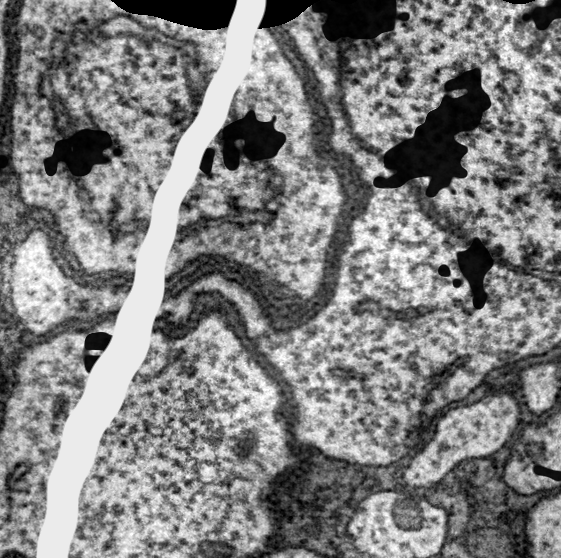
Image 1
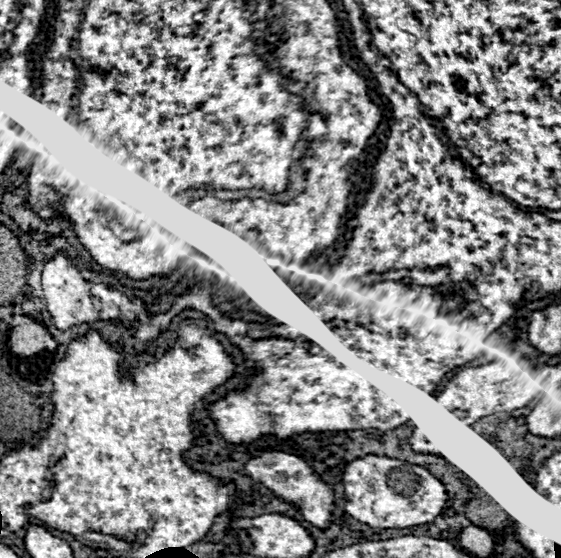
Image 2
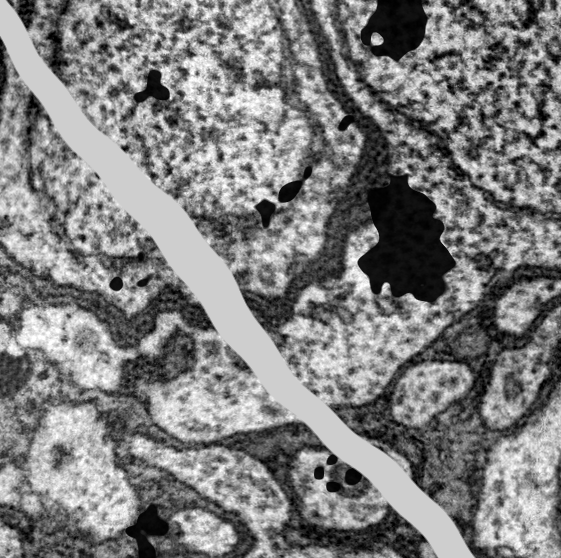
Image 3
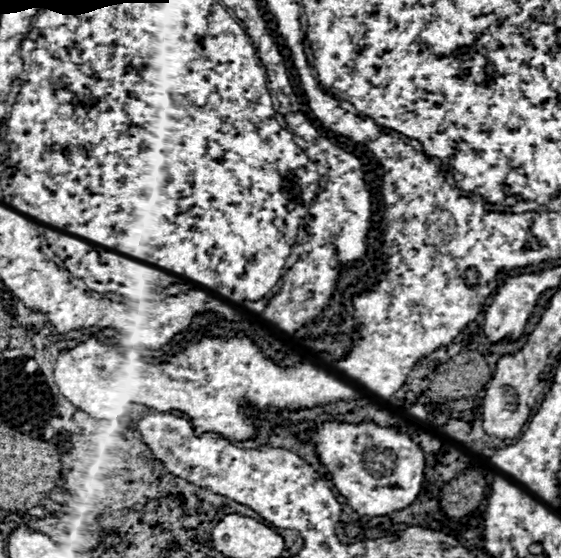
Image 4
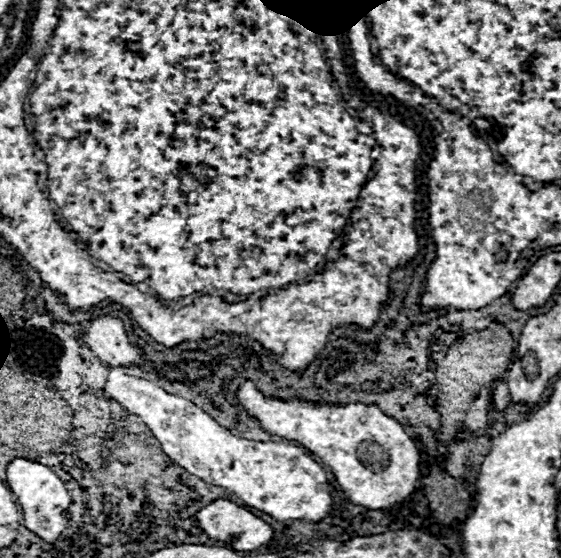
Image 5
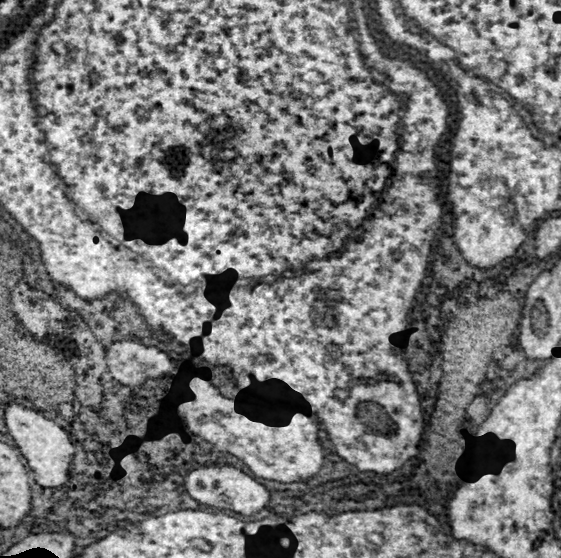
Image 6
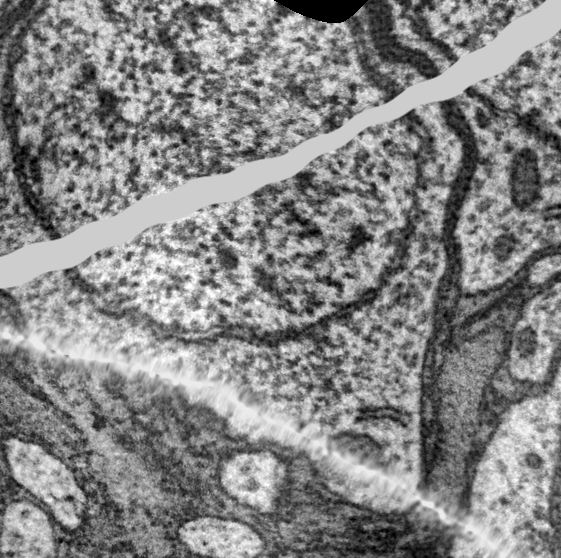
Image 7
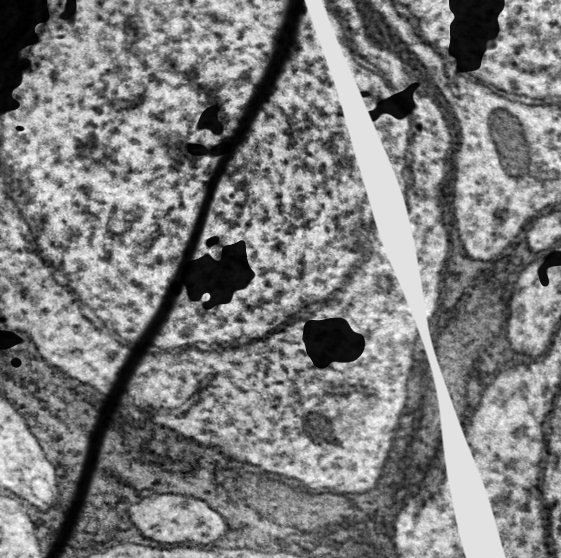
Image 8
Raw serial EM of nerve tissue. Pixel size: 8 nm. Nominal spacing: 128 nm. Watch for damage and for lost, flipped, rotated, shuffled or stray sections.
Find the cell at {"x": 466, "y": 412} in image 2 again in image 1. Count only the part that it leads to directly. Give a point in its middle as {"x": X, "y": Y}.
{"x": 480, "y": 430}

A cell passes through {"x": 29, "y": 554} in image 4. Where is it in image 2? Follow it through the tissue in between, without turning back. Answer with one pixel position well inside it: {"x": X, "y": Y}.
{"x": 53, "y": 557}

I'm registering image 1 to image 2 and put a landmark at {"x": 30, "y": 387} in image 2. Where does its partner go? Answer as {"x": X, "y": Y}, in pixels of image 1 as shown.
{"x": 0, "y": 414}

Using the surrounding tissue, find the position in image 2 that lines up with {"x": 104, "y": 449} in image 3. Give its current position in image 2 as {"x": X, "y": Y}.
{"x": 145, "y": 450}

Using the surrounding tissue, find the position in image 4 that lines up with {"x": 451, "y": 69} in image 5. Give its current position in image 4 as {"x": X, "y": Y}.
{"x": 408, "y": 86}

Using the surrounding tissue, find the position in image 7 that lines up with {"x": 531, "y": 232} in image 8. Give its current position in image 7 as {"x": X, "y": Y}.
{"x": 533, "y": 257}

